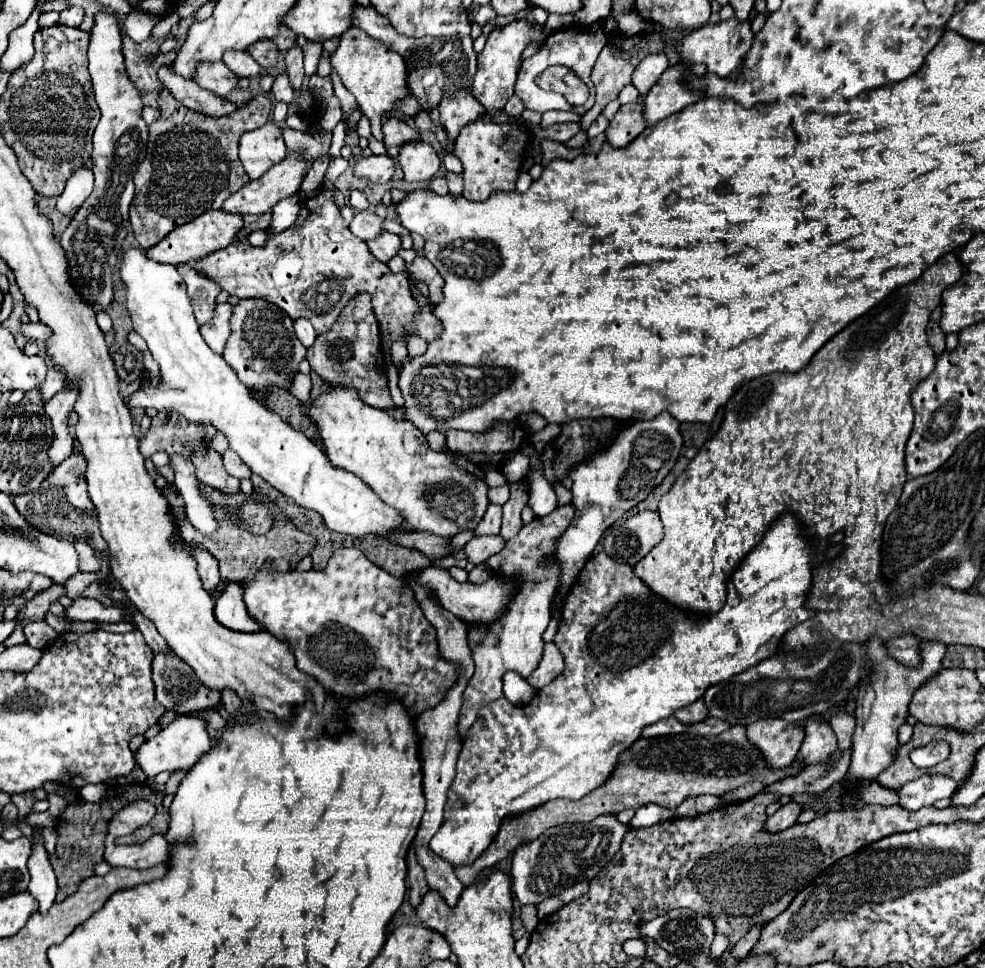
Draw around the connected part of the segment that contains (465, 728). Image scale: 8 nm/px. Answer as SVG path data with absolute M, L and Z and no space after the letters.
M563 505L547 517L535 517L531 523L525 523L521 527L519 535L513 539L513 549L509 539L497 555L491 555L487 559L487 567L495 575L515 577L519 581L519 593L511 601L511 607L507 609L503 619L487 625L489 639L483 641L483 647L477 647L473 651L475 673L463 693L463 707L457 721L457 733L461 735L461 741L467 739L469 729L479 721L479 711L503 697L503 675L507 671L515 671L521 677L529 677L543 657L543 631L551 617L549 605L559 581L559 571L555 566L546 564L545 559L554 554L555 539L569 527L573 513L573 505Z

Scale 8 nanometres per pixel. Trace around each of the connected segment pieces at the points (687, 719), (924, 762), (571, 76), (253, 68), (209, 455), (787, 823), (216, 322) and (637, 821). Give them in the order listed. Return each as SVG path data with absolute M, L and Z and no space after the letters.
M697 699L695 703L691 703L691 705L687 705L687 707L681 707L681 709L677 709L673 715L675 715L675 719L679 719L681 723L689 725L689 723L703 721L703 719L707 717L707 709L703 707L703 701L701 701L701 699Z
M929 743L925 747L911 751L911 761L921 769L929 769L929 767L945 761L947 757L949 757L947 743Z
M553 65L535 79L541 89L561 93L569 105L583 105L589 99L589 87L569 69L563 65Z
M227 51L227 55L223 55L223 63L237 75L237 77L259 77L261 73L261 65L249 55L249 53L241 53L241 51Z
M205 449L201 453L195 453L191 457L195 469L197 469L197 477L211 485L213 489L217 491L223 491L223 495L231 497L231 495L237 495L241 489L239 489L239 479L231 477L225 467L223 467L223 461L221 461L221 455L215 451L215 449Z
M787 803L787 805L783 805L775 815L771 815L771 817L767 819L765 827L767 827L769 831L773 831L773 833L783 831L783 829L787 829L787 827L791 827L791 825L797 823L797 817L801 815L801 811L803 811L801 805L797 805L797 803Z
M231 303L217 305L215 307L215 319L207 327L201 327L201 335L205 337L207 345L219 355L223 355L225 343L231 335L231 325L229 325L231 315L233 315L233 305Z
M653 803L635 813L635 817L631 819L631 827L651 827L659 821L669 821L673 817L675 817L675 809L665 809Z

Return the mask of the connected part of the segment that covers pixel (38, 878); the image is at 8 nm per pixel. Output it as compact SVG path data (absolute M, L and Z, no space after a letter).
M35 835L33 843L35 843L35 855L31 857L31 863L29 863L29 873L31 873L29 893L37 899L39 913L45 915L51 909L53 901L55 901L57 879L55 879L55 873L53 873L53 869L49 865L43 841Z

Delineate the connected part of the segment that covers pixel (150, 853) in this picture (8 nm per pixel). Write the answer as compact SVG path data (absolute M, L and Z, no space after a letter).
M163 833L149 837L141 845L115 845L107 843L105 861L111 867L131 867L131 869L147 869L157 863L165 863L171 859L173 845L167 841Z

